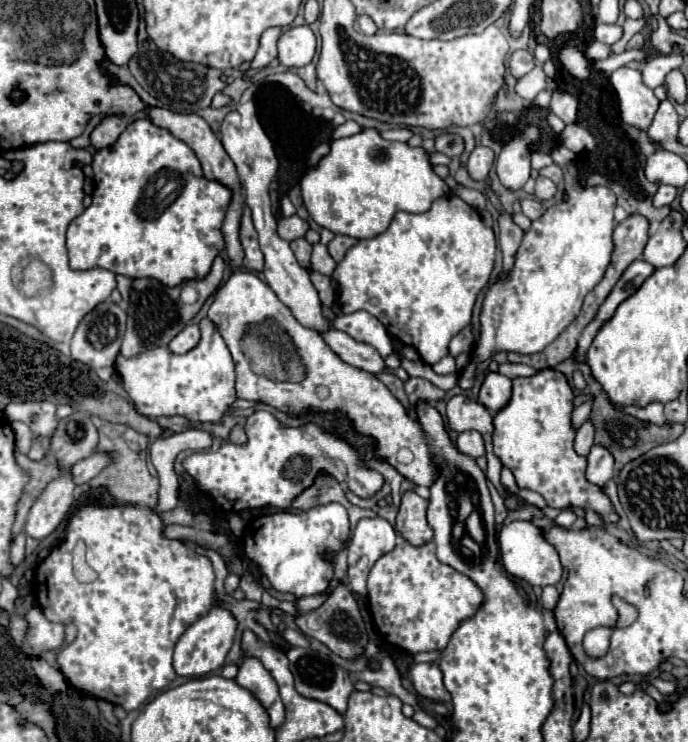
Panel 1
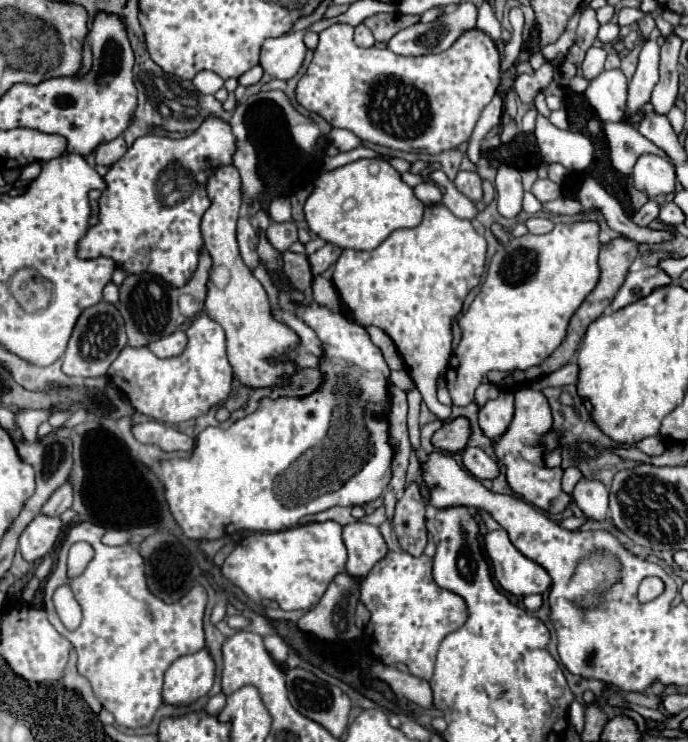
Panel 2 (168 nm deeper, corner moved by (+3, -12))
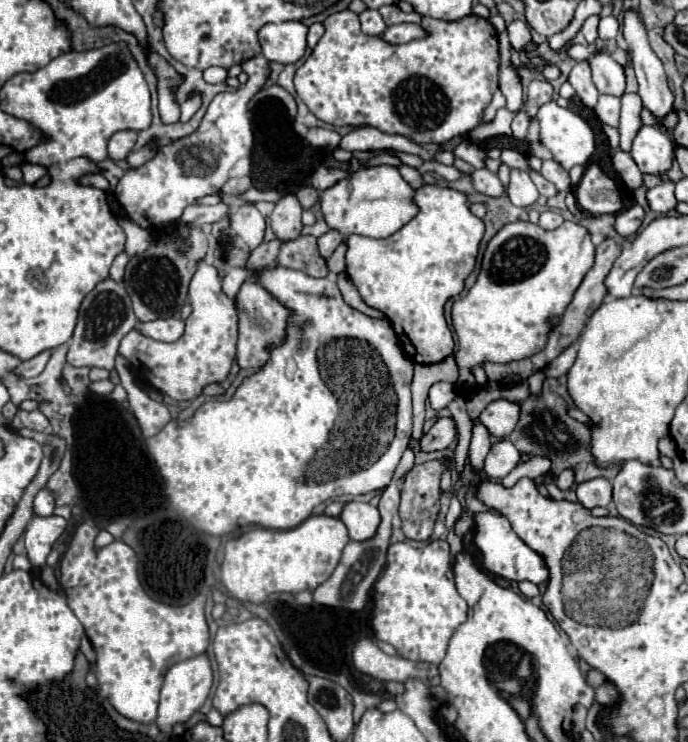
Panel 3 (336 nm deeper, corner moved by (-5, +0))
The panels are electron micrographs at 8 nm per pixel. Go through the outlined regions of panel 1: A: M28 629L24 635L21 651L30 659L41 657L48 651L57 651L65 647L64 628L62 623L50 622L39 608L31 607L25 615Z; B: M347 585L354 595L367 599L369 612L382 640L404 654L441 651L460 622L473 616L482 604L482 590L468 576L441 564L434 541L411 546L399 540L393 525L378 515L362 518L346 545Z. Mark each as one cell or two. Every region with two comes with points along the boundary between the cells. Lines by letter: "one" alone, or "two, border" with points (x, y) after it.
A: one
B: two, border (398, 539), (395, 545), (384, 553), (367, 573), (367, 598)

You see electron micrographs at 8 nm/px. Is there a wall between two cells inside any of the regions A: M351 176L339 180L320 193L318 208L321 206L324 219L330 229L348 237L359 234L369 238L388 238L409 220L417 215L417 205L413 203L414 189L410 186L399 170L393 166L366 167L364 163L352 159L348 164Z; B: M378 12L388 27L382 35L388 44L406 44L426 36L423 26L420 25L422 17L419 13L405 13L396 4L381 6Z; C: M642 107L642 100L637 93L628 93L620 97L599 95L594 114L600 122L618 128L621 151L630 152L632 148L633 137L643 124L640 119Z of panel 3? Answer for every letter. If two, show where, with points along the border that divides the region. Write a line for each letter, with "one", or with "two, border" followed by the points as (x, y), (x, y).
A: one
B: two, border (419, 24), (402, 22), (394, 23), (388, 27)
C: two, border (620, 96), (619, 112), (618, 127)

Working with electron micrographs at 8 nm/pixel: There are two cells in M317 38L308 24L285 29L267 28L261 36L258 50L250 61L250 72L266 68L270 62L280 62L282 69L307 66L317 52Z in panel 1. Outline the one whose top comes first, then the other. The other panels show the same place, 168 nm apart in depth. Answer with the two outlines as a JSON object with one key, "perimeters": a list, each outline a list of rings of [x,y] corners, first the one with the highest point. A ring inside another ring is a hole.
{"perimeters":[[[[306,23],[281,29],[277,40],[277,64],[280,62],[284,70],[307,66],[317,52],[316,40]]],[[[278,27],[267,28],[261,36],[258,50],[254,55],[254,59],[250,61],[250,72],[262,70],[266,68],[270,62],[276,62],[277,59],[277,40],[281,29]]]]}

